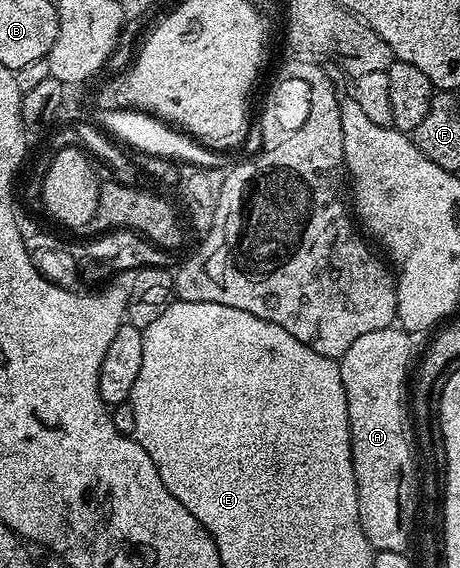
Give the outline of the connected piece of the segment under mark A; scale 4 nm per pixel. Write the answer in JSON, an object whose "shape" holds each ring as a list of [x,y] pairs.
{"shape":[[[398,325],[376,329],[356,337],[348,353],[337,360],[340,381],[344,381],[344,393],[350,422],[350,465],[356,473],[358,486],[358,512],[364,537],[368,537],[375,552],[401,551],[411,546],[406,533],[406,519],[410,519],[410,495],[402,495],[402,483],[410,483],[410,446],[406,439],[406,415],[402,415],[402,363],[416,359],[416,349],[411,332]]]}

